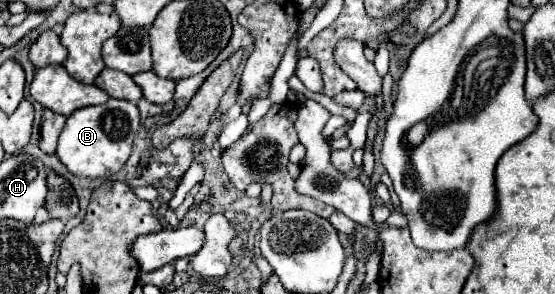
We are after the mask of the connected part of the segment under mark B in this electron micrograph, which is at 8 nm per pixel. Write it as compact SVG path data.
M108 99L108 103L74 111L66 121L64 131L60 133L56 157L76 177L110 177L126 163L132 151L138 123L138 107L122 99Z

